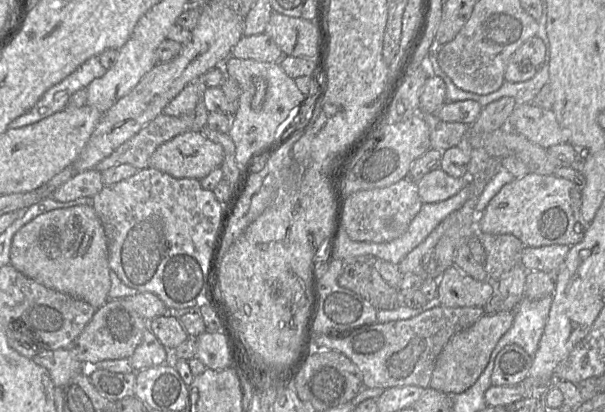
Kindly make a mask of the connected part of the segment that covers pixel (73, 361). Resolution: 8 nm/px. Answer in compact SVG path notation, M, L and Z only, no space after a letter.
M67 348L43 351L31 359L48 370L55 387L62 388L72 377L82 372L84 365Z

